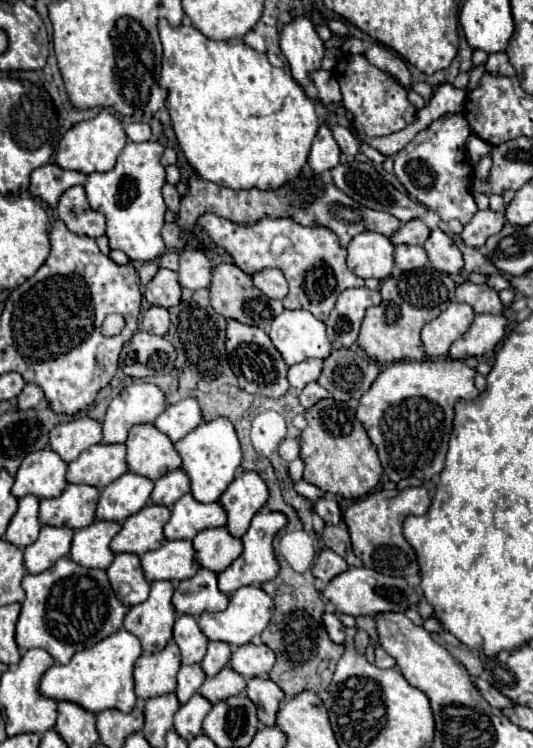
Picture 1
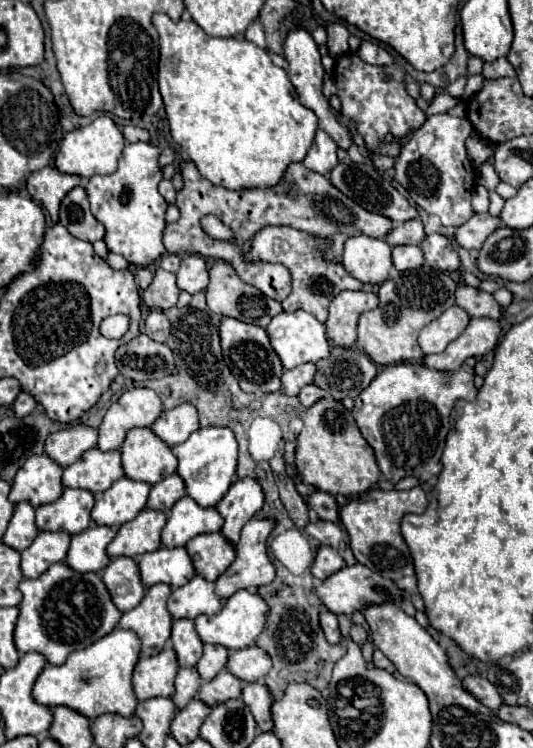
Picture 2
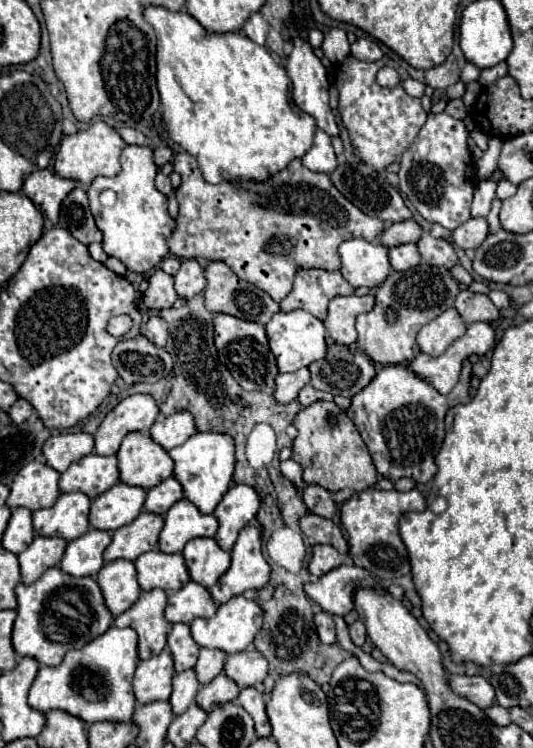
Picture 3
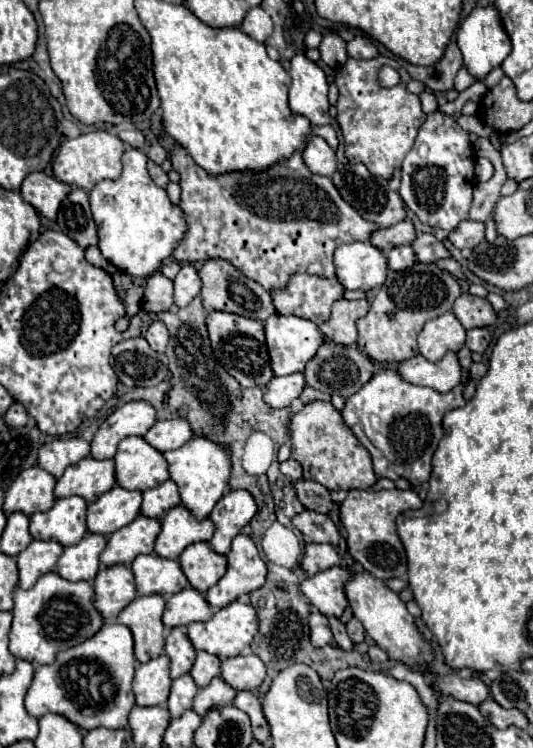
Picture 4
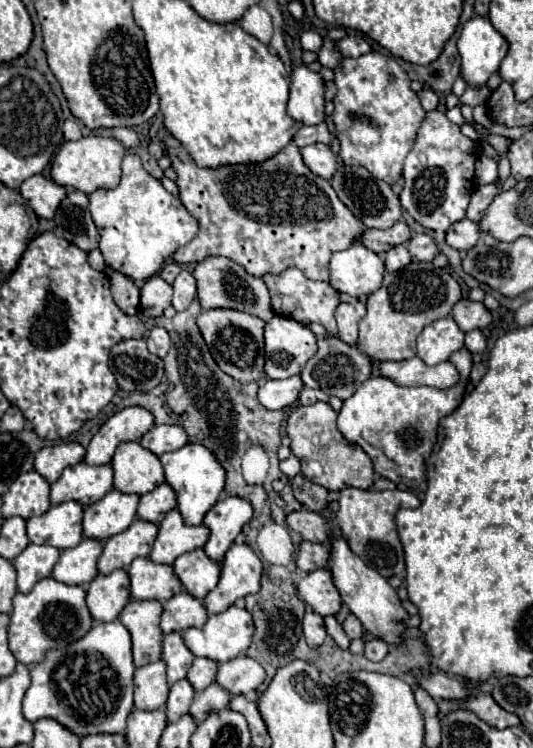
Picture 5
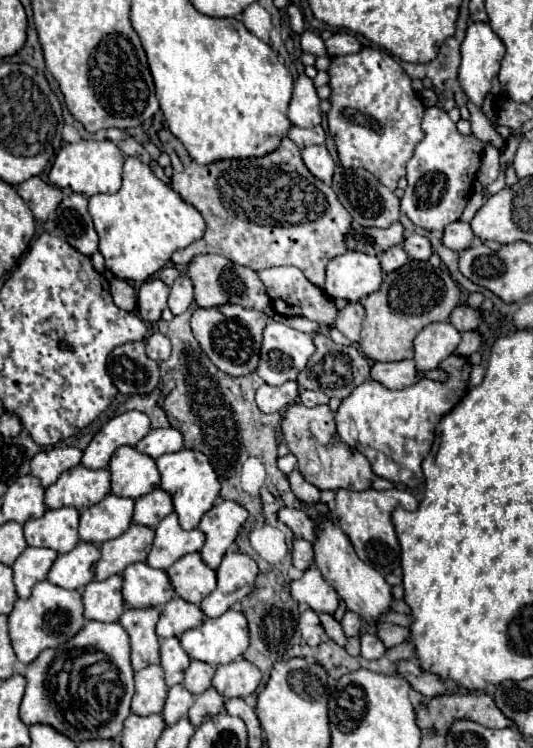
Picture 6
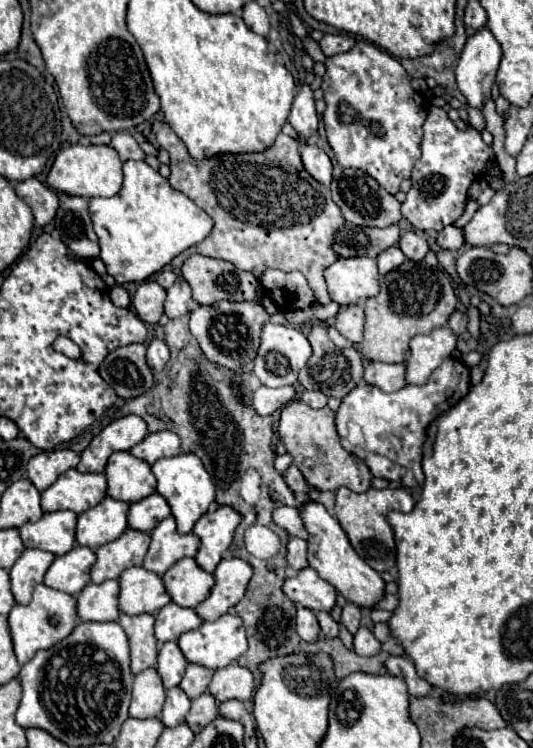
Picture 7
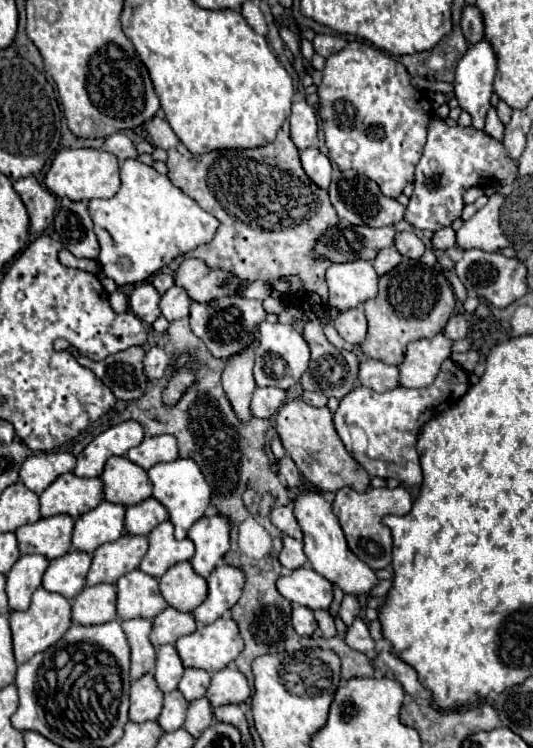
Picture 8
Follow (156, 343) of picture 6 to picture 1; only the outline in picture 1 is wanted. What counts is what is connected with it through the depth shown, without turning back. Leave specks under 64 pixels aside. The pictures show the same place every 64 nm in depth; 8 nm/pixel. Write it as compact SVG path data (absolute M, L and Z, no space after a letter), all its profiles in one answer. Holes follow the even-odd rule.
M150 306L142 316L142 328L146 332L150 332L150 334L166 336L168 334L168 326L170 326L170 314L168 314L166 308Z

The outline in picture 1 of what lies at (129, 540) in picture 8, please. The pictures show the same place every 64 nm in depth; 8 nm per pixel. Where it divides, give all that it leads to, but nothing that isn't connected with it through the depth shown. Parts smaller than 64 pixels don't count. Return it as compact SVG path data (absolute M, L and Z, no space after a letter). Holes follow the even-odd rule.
M156 504L144 506L138 514L122 522L122 530L112 540L110 550L114 554L130 552L142 556L144 552L160 548L164 542L162 528L168 522L168 516L170 510L166 506L156 506Z

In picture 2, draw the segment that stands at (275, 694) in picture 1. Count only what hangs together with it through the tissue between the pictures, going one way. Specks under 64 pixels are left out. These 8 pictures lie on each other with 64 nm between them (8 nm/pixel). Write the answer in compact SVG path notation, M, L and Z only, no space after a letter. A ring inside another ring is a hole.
M246 684L242 688L242 700L250 708L260 732L272 732L272 716L270 716L270 704L272 696L268 692L268 686L264 684Z

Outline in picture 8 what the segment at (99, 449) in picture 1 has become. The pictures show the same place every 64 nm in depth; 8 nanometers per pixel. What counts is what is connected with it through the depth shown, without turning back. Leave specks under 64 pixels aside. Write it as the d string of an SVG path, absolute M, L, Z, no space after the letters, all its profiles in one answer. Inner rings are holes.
M68 472L54 480L40 494L40 514L42 518L68 514L72 518L82 516L102 502L102 480L100 478L78 478Z

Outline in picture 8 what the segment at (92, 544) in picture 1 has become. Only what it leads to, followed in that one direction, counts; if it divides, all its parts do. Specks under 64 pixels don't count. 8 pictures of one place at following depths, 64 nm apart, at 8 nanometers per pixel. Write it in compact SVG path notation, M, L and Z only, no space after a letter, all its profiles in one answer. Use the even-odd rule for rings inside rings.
M70 550L62 558L56 558L50 562L48 570L44 572L42 588L72 600L86 584L90 562L92 562L90 554Z

